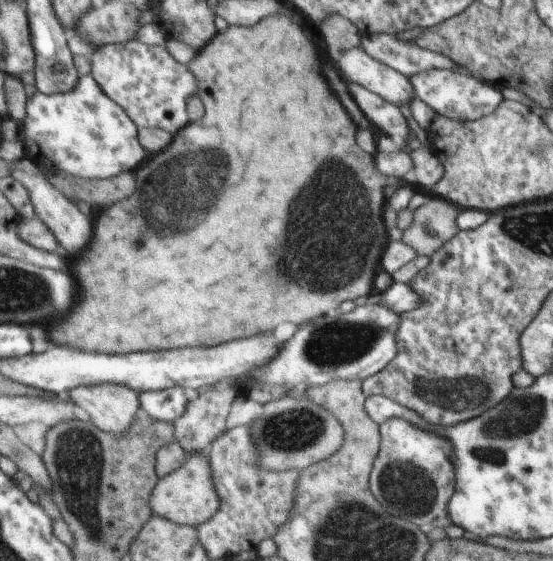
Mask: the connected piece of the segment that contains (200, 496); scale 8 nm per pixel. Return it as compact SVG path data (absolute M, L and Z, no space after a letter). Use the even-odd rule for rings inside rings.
M190 452L185 462L172 473L164 475L152 493L152 513L178 525L199 527L221 507L221 498L213 483L213 470L207 452Z

